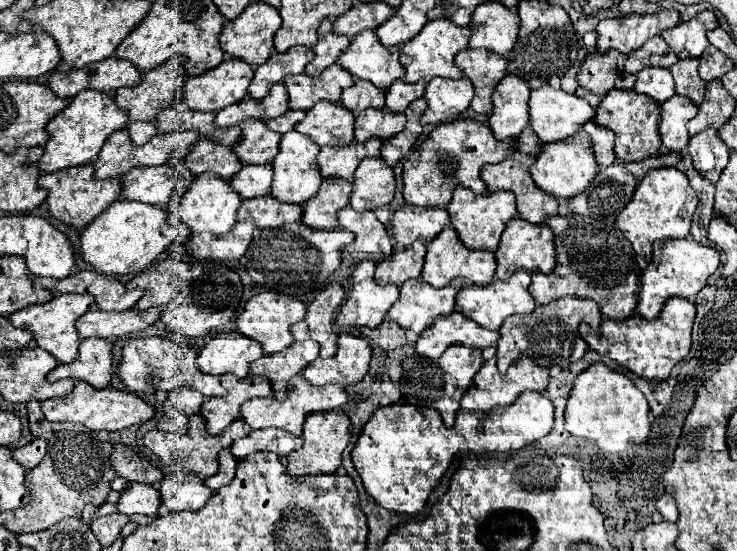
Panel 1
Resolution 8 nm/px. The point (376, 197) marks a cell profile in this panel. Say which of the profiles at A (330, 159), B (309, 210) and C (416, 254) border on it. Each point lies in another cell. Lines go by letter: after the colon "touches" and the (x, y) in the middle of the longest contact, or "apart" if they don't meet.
A: touches (356, 168)
B: touches (350, 194)
C: apart

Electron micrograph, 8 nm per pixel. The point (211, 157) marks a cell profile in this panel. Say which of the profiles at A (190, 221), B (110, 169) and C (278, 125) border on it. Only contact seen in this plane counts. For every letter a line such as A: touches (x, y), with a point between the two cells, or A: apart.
A: touches (211, 173)
B: touches (189, 148)
C: apart

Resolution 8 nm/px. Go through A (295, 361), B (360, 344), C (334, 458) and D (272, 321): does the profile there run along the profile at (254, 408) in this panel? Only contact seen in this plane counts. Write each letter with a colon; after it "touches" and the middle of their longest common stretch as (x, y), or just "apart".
A: touches (286, 390)
B: touches (320, 385)
C: touches (314, 412)
D: apart

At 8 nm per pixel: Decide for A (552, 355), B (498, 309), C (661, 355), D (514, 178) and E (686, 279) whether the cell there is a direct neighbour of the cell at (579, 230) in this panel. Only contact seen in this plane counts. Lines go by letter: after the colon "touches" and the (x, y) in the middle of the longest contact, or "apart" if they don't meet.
A: touches (575, 296)
B: touches (529, 291)
C: touches (619, 320)
D: touches (550, 215)
E: touches (638, 291)

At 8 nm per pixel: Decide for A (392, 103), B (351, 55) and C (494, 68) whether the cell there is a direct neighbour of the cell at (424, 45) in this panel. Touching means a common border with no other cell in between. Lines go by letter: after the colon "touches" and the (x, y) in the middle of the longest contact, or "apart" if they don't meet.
A: touches (414, 82)
B: touches (400, 62)
C: touches (455, 63)

